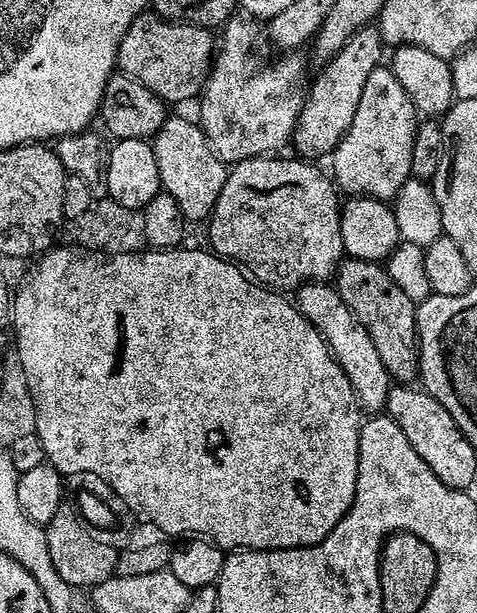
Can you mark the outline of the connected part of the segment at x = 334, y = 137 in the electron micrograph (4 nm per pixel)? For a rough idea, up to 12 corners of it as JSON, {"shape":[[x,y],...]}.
{"shape":[[367,25],[308,87],[292,147],[306,161],[338,148],[383,62]]}

